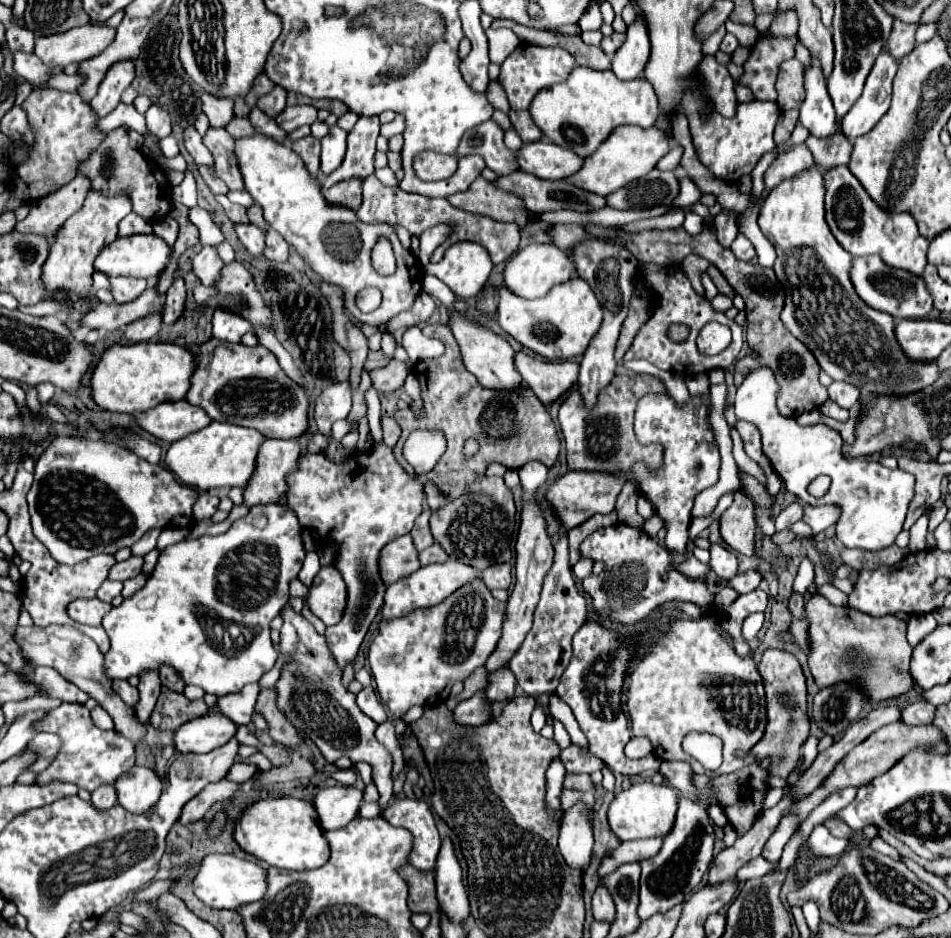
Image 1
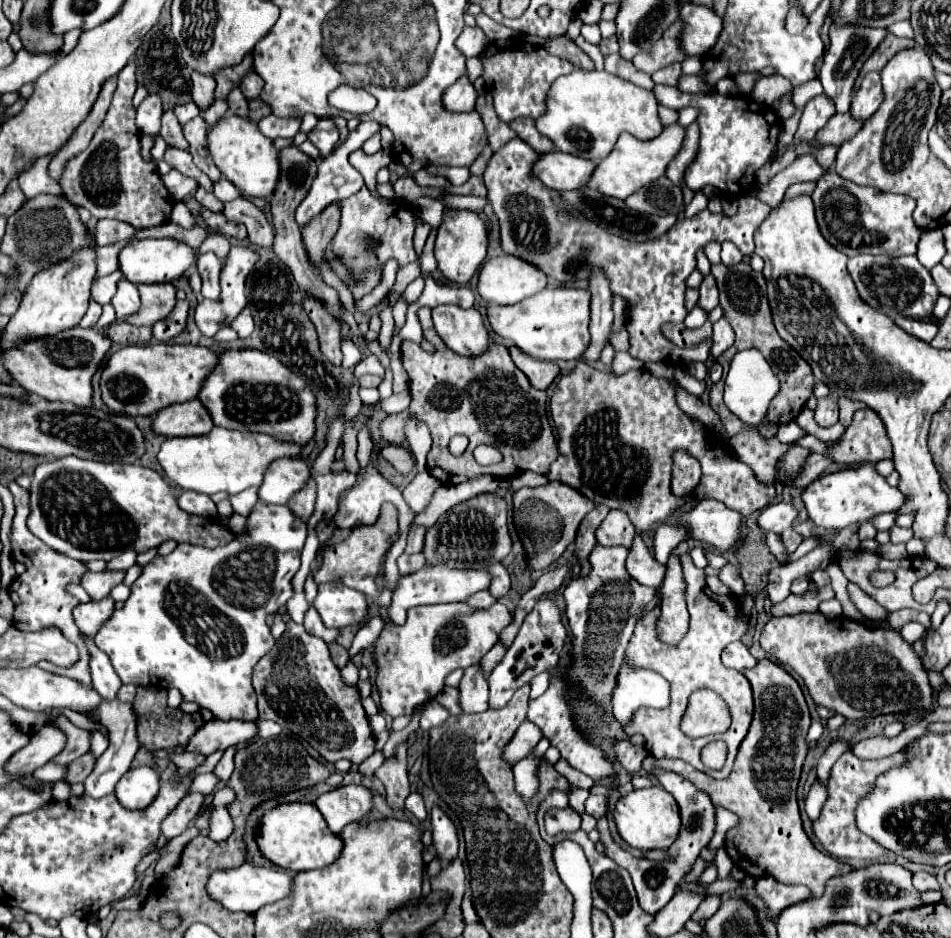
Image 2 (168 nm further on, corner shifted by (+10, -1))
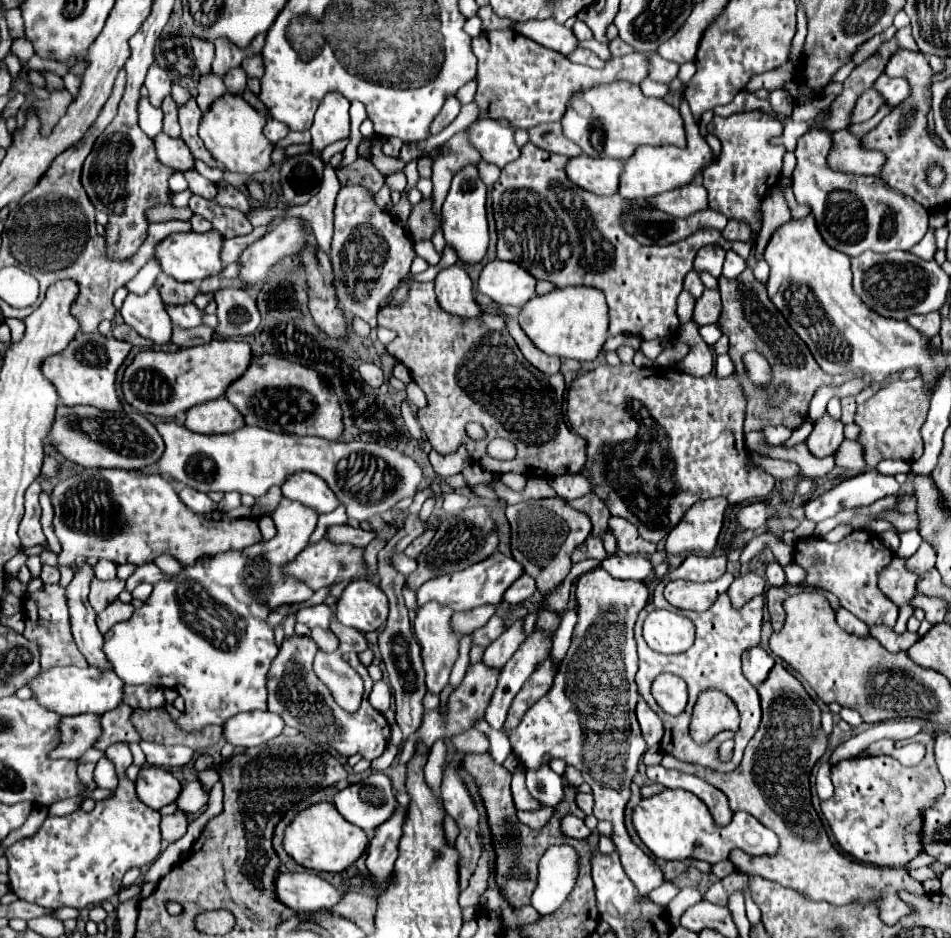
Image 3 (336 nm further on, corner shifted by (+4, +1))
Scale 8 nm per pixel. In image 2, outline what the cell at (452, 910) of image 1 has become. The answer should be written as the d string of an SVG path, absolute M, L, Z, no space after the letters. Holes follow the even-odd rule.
M432 808L430 822L432 822L432 828L430 828L432 846L436 850L436 856L442 860L442 864L450 864L452 860L456 860L456 854L458 854L456 828L440 808Z

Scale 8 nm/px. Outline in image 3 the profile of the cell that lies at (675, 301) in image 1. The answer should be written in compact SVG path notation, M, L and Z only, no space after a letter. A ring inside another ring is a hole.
M528 142L524 148L522 148L522 154L518 158L518 162L510 162L510 166L506 166L502 170L502 176L500 180L494 184L494 190L492 190L492 210L494 210L494 220L496 220L496 232L498 232L498 244L496 244L496 256L500 260L508 260L508 262L516 262L518 266L522 266L528 274L532 274L536 280L546 280L550 284L554 284L556 288L566 288L566 286L594 286L594 288L600 288L604 294L606 294L606 300L608 300L608 308L610 308L610 334L616 336L616 334L632 334L632 336L638 336L642 340L656 340L656 338L662 338L662 336L674 336L676 330L678 330L678 316L676 316L676 298L678 294L682 292L682 282L684 282L684 276L692 270L692 262L694 262L694 256L696 252L706 246L706 244L720 244L724 250L734 250L736 254L742 254L744 260L748 260L748 254L750 254L750 248L754 244L754 238L750 238L750 242L728 242L722 238L722 234L718 234L718 230L700 230L696 234L692 234L690 238L686 240L680 240L680 242L674 242L674 244L668 244L668 246L642 246L638 244L624 228L622 228L622 214L630 210L630 200L622 198L620 194L614 194L614 196L596 196L588 190L582 190L580 186L576 186L568 176L566 176L566 162L568 158L566 156L558 156L558 154L550 154L546 150L538 150L532 142Z

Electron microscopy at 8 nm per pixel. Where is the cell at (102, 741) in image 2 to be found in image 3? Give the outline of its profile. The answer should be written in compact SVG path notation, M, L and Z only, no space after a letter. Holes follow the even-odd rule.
M106 756L96 764L94 782L96 782L98 788L112 788L114 790L118 786L118 776L116 776L114 764Z

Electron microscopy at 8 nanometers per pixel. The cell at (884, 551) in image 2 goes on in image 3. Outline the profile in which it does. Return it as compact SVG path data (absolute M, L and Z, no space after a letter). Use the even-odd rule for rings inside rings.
M894 556L890 566L880 572L880 580L878 580L880 590L900 608L898 622L894 626L894 630L898 634L906 632L906 622L914 614L914 606L910 604L910 600L914 598L914 592L916 592L914 590L916 580L918 580L918 576L906 572L906 560L902 560L898 556Z

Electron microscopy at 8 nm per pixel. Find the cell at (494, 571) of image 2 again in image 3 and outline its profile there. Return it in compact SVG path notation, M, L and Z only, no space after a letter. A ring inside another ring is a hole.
M522 576L518 578L518 582L514 582L514 586L510 586L510 590L506 592L506 602L510 604L520 604L524 600L528 600L532 594L536 592L536 582L530 576Z

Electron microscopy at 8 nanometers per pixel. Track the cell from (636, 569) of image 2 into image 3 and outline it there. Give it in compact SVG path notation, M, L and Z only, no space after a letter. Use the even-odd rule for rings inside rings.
M632 554L632 556L608 556L602 560L602 568L608 570L614 578L630 578L630 580L644 580L652 566L646 556Z

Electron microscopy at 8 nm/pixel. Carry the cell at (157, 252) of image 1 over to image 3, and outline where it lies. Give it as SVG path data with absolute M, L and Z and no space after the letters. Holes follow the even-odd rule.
M210 230L204 234L186 232L186 234L170 234L158 244L156 258L162 262L162 272L176 278L178 282L202 282L208 276L220 274L224 264L220 260L224 238L218 230Z

